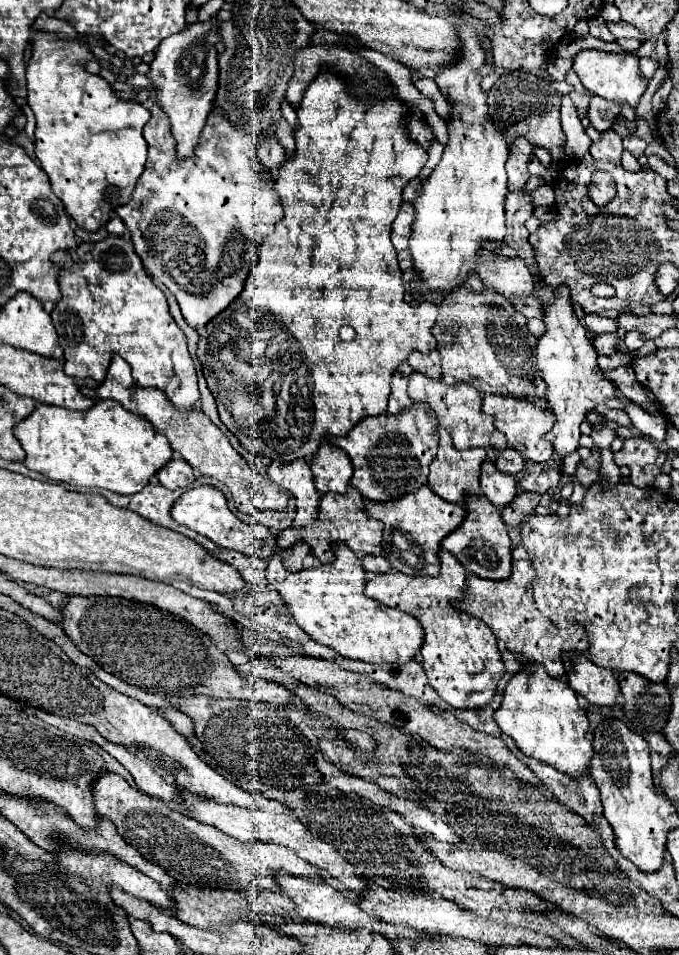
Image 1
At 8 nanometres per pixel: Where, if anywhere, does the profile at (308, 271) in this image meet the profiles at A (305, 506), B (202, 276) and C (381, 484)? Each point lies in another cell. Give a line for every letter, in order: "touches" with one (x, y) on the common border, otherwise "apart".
A: touches (291, 461)
B: touches (257, 253)
C: touches (354, 426)

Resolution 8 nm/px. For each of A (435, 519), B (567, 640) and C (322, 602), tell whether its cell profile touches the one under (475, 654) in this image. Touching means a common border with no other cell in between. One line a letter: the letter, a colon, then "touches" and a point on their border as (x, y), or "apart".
A: touches (423, 576)
B: touches (474, 616)
C: touches (396, 609)

